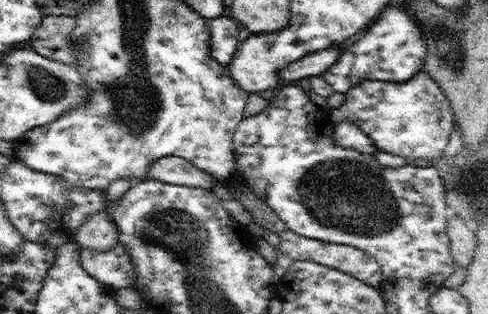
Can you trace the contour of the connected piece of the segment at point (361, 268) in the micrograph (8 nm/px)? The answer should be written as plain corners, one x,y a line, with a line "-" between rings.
284,230
279,234
280,237
280,251
288,254
292,260
310,260
317,264
323,264
330,268
335,268
340,272
346,272
358,278
362,282
379,289
381,270
379,264
372,256
368,256
358,248
346,244
332,244
323,240
316,240
302,236
292,230

